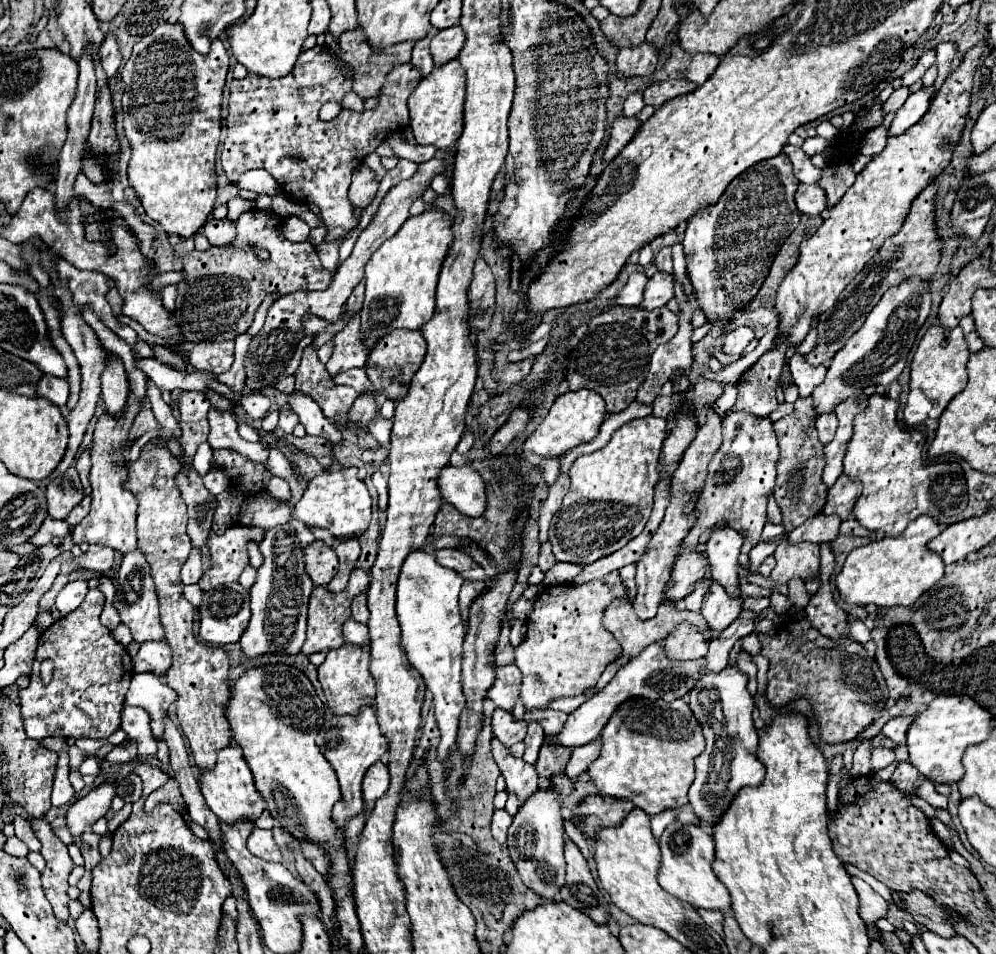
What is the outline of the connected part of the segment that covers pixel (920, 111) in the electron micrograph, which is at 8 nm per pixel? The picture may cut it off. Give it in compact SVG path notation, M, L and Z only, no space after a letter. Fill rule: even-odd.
M922 87L920 91L912 93L906 99L906 103L898 109L898 113L892 121L892 127L890 127L890 135L894 135L894 133L900 135L906 129L910 129L912 125L916 125L930 109L932 99L934 99L934 87Z

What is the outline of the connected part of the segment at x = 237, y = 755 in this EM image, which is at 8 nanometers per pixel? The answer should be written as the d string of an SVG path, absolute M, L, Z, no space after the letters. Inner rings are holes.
M230 743L228 747L224 747L218 753L216 767L210 771L202 771L198 779L200 779L200 791L202 791L208 807L214 811L214 815L218 815L218 819L222 819L226 823L234 823L244 817L256 819L266 809L262 795L258 795L258 791L254 787L252 771L242 755L242 749L236 743Z

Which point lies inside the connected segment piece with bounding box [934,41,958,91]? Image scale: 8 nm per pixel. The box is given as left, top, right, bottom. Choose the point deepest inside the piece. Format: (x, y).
(946, 51)

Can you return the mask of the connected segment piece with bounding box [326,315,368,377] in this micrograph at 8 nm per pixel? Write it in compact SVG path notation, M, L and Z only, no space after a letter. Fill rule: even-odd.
M354 315L346 325L346 329L336 333L334 337L334 353L326 363L326 371L330 373L330 377L334 377L348 369L364 367L366 359L368 359L368 349L360 333L360 317Z

